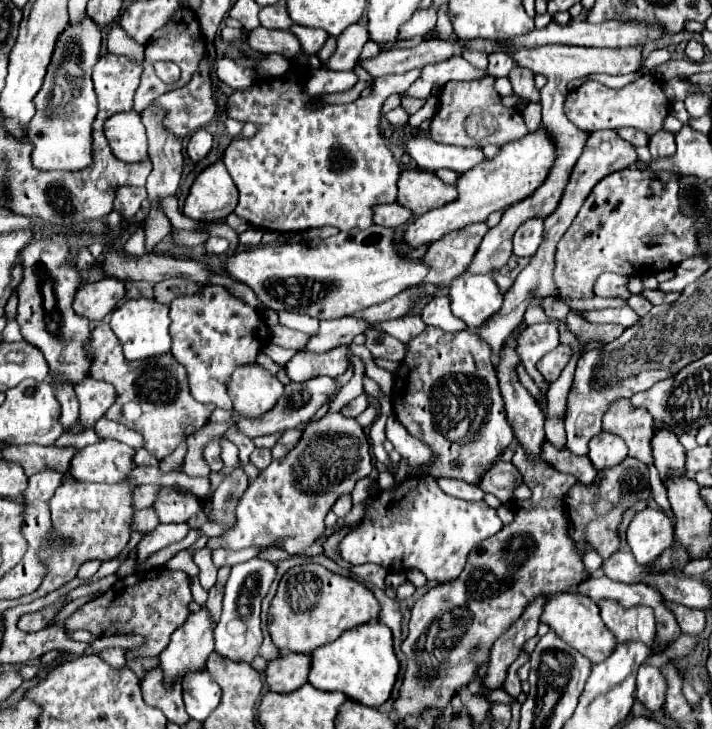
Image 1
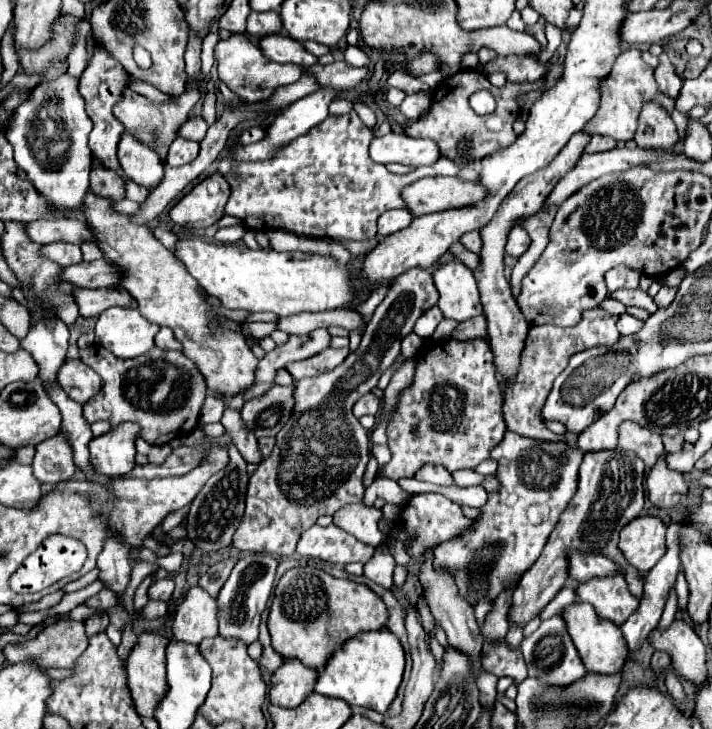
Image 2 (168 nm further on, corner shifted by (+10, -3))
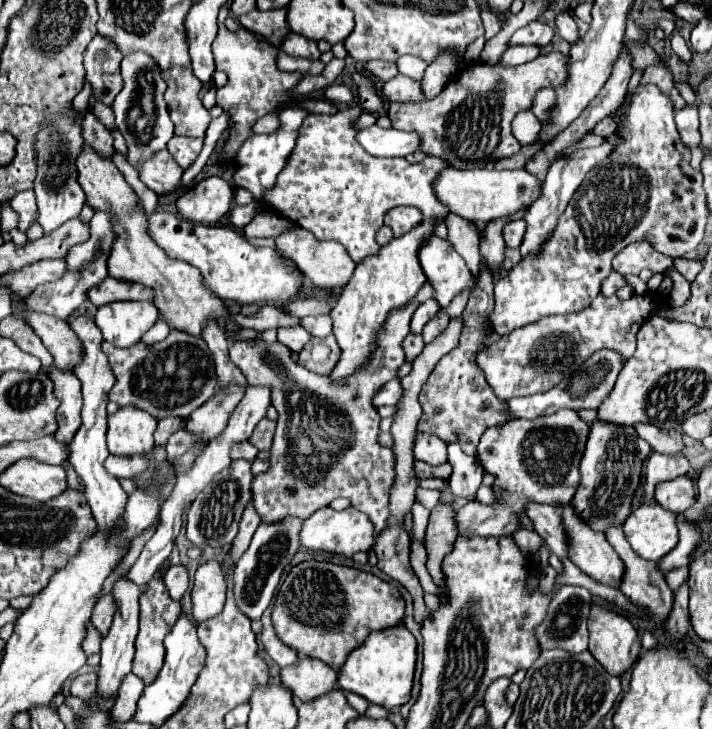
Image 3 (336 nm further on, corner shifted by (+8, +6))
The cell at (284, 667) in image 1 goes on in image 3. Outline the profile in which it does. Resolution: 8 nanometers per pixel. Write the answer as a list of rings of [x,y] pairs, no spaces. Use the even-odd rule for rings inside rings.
[[[299,658],[295,664],[281,668],[281,684],[293,692],[295,698],[309,702],[335,688],[337,672],[315,658]]]

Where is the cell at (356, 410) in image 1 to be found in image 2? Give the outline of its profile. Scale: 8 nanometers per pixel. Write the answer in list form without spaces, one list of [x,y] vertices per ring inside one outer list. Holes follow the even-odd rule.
[[[367,393],[367,395],[363,395],[363,397],[355,403],[353,413],[355,413],[355,417],[377,415],[379,407],[381,407],[381,397],[377,397],[377,395],[373,395],[373,393]]]

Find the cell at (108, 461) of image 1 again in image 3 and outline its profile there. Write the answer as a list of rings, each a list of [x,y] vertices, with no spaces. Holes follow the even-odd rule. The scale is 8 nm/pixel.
[[[119,408],[107,422],[107,448],[113,456],[135,456],[153,450],[155,418],[143,410]]]

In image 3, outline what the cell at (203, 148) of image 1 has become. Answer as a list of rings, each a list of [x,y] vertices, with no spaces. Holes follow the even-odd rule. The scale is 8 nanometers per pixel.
[[[173,136],[167,144],[167,150],[183,170],[191,166],[191,162],[199,156],[201,148],[203,138],[187,138],[187,136]]]

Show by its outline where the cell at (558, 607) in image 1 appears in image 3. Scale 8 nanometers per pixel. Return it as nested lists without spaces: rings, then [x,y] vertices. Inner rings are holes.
[[[595,604],[591,606],[591,612],[589,612],[589,652],[593,654],[595,660],[599,660],[599,664],[605,670],[609,670],[609,674],[621,676],[637,660],[641,652],[641,640],[637,636],[637,630],[625,616]]]

